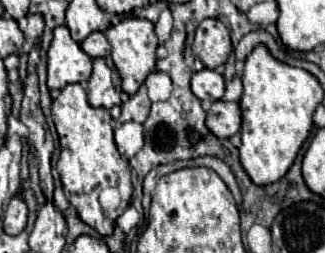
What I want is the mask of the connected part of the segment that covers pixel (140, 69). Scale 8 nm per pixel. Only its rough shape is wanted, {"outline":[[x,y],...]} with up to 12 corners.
{"outline":[[123,18],[105,32],[121,88],[155,70],[153,24]]}

